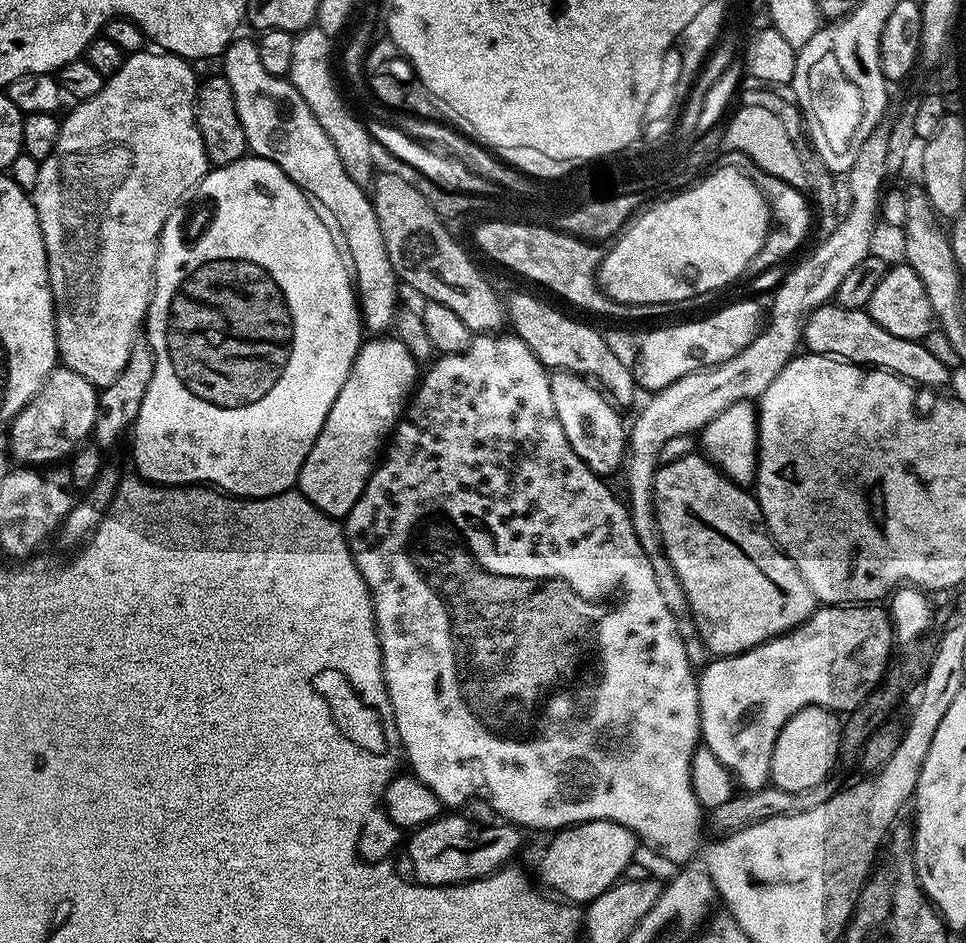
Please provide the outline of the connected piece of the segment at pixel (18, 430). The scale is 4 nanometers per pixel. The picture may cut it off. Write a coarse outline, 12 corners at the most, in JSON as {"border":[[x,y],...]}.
{"border":[[53,368],[7,429],[24,466],[67,461],[93,435],[98,390]]}

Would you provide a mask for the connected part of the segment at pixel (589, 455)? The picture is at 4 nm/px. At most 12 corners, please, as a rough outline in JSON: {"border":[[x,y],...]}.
{"border":[[553,371],[554,414],[602,478],[626,459],[626,420],[591,379]]}

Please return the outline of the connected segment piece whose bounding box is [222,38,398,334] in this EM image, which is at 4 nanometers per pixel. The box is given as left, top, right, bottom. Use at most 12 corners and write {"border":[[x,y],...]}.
{"border":[[233,39],[222,75],[251,155],[342,237],[363,327],[387,333],[398,281],[372,197],[291,79]]}

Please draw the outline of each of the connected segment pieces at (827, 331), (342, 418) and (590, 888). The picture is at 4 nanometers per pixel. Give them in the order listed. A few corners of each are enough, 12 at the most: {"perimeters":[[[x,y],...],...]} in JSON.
{"perimeters":[[[835,302],[804,319],[802,344],[940,388],[949,367],[921,341]],[[384,334],[360,345],[298,490],[347,517],[418,387]],[[613,820],[559,829],[539,883],[568,902],[611,888],[638,849]]]}

